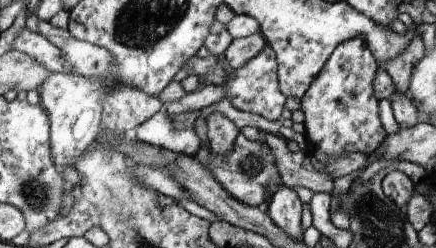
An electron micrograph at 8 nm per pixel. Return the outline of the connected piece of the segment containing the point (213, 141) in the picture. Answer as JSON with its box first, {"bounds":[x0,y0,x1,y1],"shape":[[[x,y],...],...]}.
{"bounds":[206,110,240,155],"shape":[[[216,110],[208,115],[206,121],[211,149],[217,155],[231,153],[233,143],[235,143],[236,137],[240,134],[237,126],[224,113]]]}

